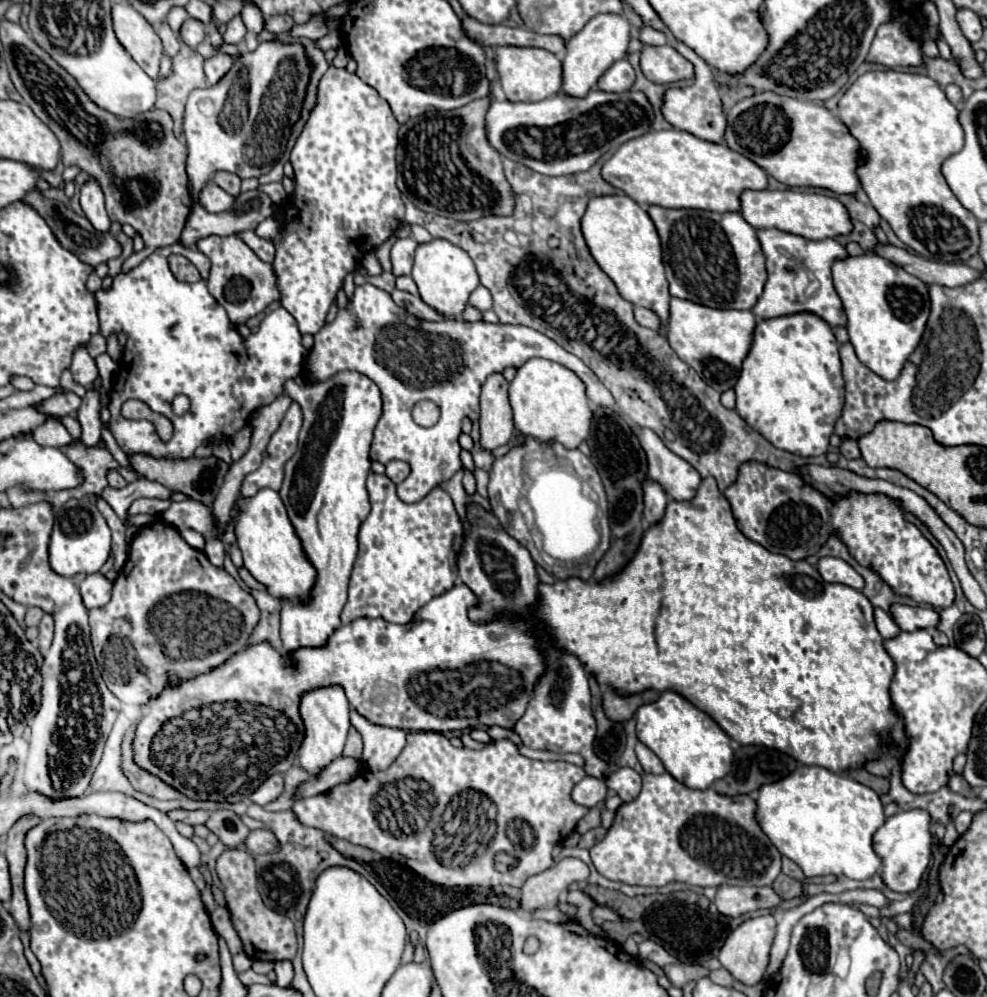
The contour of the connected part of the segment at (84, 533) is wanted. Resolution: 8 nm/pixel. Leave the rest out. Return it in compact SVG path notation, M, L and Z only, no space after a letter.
M70 500L56 510L56 522L50 540L50 566L60 576L92 574L102 568L110 556L110 528L96 504L90 500Z

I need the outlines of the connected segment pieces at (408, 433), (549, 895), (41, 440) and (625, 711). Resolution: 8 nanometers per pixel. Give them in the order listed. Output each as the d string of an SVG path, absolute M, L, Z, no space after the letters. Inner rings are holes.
M368 282L356 286L346 308L338 310L336 318L314 336L314 346L304 362L304 372L314 384L328 380L342 370L362 372L378 384L382 392L382 416L374 428L370 460L382 464L388 464L390 460L408 462L412 470L408 478L398 484L398 496L404 502L418 502L462 468L458 444L460 426L464 418L478 420L478 396L486 376L502 372L508 366L520 368L536 356L548 358L576 372L586 384L588 398L596 406L616 408L616 400L598 376L578 356L566 352L560 344L538 330L526 326L486 324L482 320L418 320L400 308L390 292ZM420 400L432 400L440 408L440 422L424 428L412 420L412 408Z
M564 858L556 862L552 868L532 876L522 886L520 908L526 912L534 912L538 908L554 908L558 906L560 892L564 892L572 882L580 882L588 878L588 866L576 858Z
M44 414L42 420L46 420L46 422L44 422L44 428L38 426L36 430L30 432L38 444L44 444L44 446L60 446L60 448L62 448L62 446L70 446L70 444L76 442L76 440L68 434L68 430L64 428L64 424L62 424L58 418Z
M606 686L602 688L602 706L604 706L606 716L612 722L622 722L622 724L628 722L642 704L652 704L654 700L658 700L658 692L654 692L654 690L646 690L642 694L622 698L616 692L612 692L610 688L606 688Z

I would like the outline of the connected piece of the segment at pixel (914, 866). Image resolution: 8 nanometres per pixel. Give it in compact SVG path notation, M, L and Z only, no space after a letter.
M914 808L896 812L886 820L882 828L874 834L874 852L882 858L882 878L884 884L896 892L914 892L928 868L930 846L932 846L932 818L926 810Z

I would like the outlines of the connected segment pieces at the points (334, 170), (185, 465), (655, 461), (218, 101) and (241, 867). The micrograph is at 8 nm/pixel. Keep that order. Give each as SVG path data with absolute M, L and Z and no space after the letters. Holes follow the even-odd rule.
M334 68L324 74L318 90L318 104L312 110L308 124L304 126L290 162L296 172L296 186L292 206L310 206L310 222L298 216L266 218L254 230L256 236L274 240L276 260L274 270L282 292L280 304L296 318L302 334L316 334L328 316L332 302L348 272L356 270L362 256L368 250L384 244L404 218L404 202L396 186L396 146L398 146L398 122L384 98L348 70Z
M130 454L128 462L134 466L134 470L154 482L160 482L162 486L166 486L170 492L182 492L188 498L202 502L204 506L212 506L216 500L216 494L220 492L222 480L228 472L228 464L222 462L216 456L208 456L208 458L196 458L190 456L190 460L158 460L154 456L142 456L142 454Z
M638 428L636 436L648 458L648 476L662 484L672 500L692 500L702 480L700 474L686 460L670 452L650 428Z
M270 40L260 42L254 52L242 52L234 60L230 72L226 72L226 76L222 76L218 84L208 88L196 88L190 94L184 110L184 138L188 146L186 172L194 196L198 196L202 186L218 170L236 172L242 178L258 178L272 170L272 166L282 158L286 150L292 126L300 118L310 76L312 76L312 64L304 50L304 44L300 42L284 44L280 40ZM262 78L270 80L266 88L262 88Z
M242 848L222 852L216 864L216 874L224 886L224 898L226 898L230 918L232 918L232 926L240 936L244 952L252 960L270 960L270 962L292 960L296 956L294 924L290 918L264 906L256 890L256 872L254 872L252 854Z

